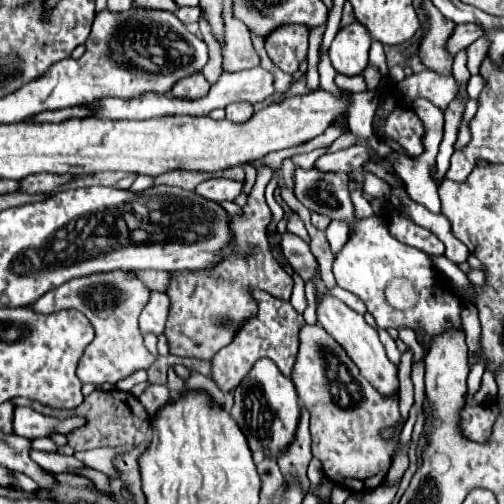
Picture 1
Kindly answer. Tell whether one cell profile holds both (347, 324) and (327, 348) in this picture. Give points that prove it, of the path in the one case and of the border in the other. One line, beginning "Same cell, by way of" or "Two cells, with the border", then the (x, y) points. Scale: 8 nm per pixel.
Two cells, with the border (318, 323), (345, 348), (349, 358), (355, 362), (361, 376), (365, 380), (368, 380), (382, 395), (392, 395)

